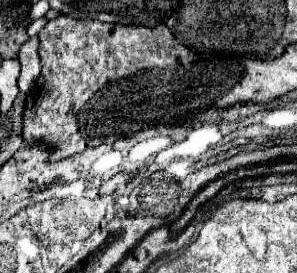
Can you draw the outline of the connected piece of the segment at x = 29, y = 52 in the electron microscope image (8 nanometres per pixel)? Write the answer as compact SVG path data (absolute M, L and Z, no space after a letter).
M32 36L22 48L20 48L20 64L22 64L22 72L20 72L20 80L18 80L18 86L20 86L20 92L26 94L34 82L38 80L40 76L40 56L38 56L38 36Z

